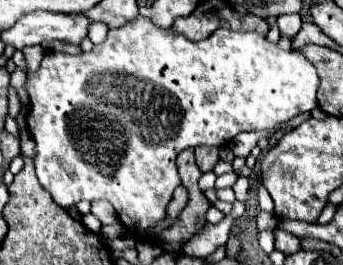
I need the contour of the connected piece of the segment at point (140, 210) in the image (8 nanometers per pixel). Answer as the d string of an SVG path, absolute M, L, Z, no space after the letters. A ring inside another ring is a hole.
M139 16L121 28L109 30L107 40L103 44L93 46L91 52L83 52L79 56L71 56L71 54L63 54L63 52L47 52L45 58L41 60L41 68L27 80L27 92L31 98L27 126L35 140L35 158L33 158L35 172L37 172L41 186L53 196L53 200L61 208L67 210L81 200L93 202L93 200L103 198L113 204L119 220L123 222L123 226L127 230L135 230L135 232L139 232L139 236L151 236L149 232L155 232L155 228L167 218L167 206L173 198L173 190L181 184L181 178L179 178L179 172L175 166L175 158L179 152L183 152L185 148L191 148L191 146L201 146L201 144L225 146L241 132L273 130L279 124L285 124L291 118L299 116L301 112L311 112L317 106L317 98L315 98L317 86L319 86L317 70L303 54L283 50L279 44L269 42L265 36L261 36L257 32L233 32L233 30L219 28L209 38L191 42L185 36L175 34L173 30L165 30L165 28L149 24L147 18Z

